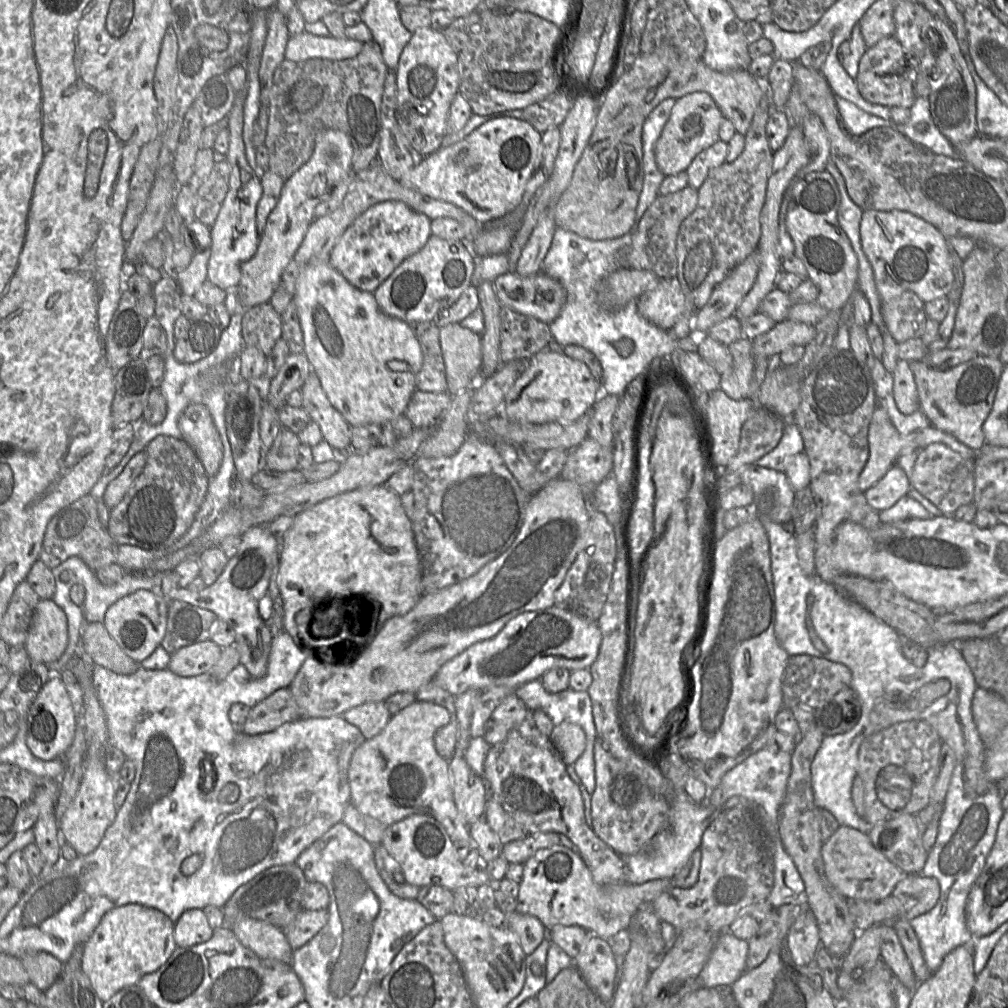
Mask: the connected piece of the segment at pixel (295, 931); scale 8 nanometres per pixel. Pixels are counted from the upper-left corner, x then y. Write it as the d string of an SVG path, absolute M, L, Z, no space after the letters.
M328 909L306 910L298 913L295 919L282 929L293 950L307 944L328 922Z

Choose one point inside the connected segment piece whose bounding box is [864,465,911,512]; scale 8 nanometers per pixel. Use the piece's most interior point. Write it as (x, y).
(895, 484)

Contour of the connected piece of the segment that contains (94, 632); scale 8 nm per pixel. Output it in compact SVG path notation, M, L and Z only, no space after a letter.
M90 622L84 625L81 648L91 657L95 665L118 674L133 674L140 667L138 662L124 653L102 622Z

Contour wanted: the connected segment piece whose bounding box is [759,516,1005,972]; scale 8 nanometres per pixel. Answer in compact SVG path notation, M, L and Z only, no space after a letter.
M759 516L759 521L765 528L770 545L771 572L776 601L775 635L778 641L789 656L805 654L845 665L852 673L851 689L855 691L861 704L861 717L857 725L848 733L825 736L811 764L815 804L820 809L831 812L840 826L848 826L863 833L869 833L872 826L857 813L851 795L854 778L858 775L859 749L869 736L896 723L925 720L937 731L942 742L948 743L954 752L956 764L944 801L938 836L920 873L924 877L937 879L940 896L930 911L909 921L919 940L925 963L929 970L934 972L950 951L961 945L973 945L975 937L966 925L967 900L972 886L986 865L1005 811L1002 806L1005 793L1002 793L997 782L989 779L986 774L986 749L973 719L971 705L978 688L973 673L961 654L958 644L934 645L925 648L927 662L924 667L916 667L904 655L901 637L893 628L840 593L834 584L822 581L816 574L807 575L802 570L797 556L795 534L788 530L788 526L775 523L764 516Z

